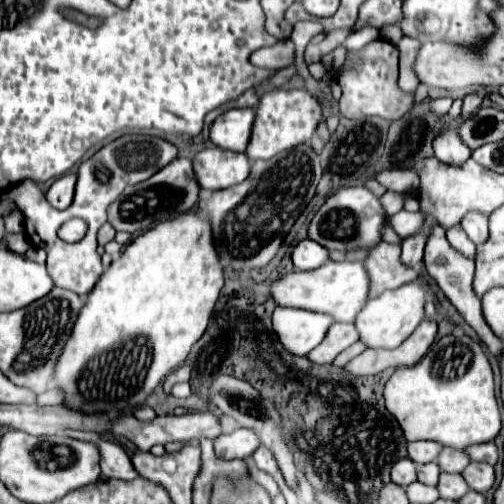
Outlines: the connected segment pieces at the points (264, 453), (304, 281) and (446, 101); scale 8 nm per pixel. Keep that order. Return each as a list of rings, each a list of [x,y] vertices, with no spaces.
[[[260,445],[260,447],[252,453],[252,461],[254,461],[254,465],[256,465],[258,469],[262,469],[262,471],[266,471],[266,473],[276,473],[276,471],[278,471],[272,451],[268,451],[264,445]]]
[[[326,261],[316,271],[292,271],[276,279],[270,287],[278,307],[296,307],[316,313],[328,313],[334,321],[354,323],[354,317],[364,307],[368,297],[368,273],[360,261]]]
[[[440,98],[430,103],[429,109],[438,116],[448,113],[452,106],[453,100],[450,98]]]

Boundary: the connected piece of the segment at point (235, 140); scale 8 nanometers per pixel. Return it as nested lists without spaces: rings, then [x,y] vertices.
[[[230,109],[222,113],[210,127],[210,141],[216,147],[244,151],[250,139],[254,109]]]

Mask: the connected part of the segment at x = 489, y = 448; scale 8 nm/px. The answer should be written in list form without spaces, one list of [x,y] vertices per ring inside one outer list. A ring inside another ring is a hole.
[[[492,441],[464,447],[464,453],[468,453],[470,461],[484,461],[490,465],[496,465],[496,461],[498,461],[498,451],[496,451],[496,445]]]

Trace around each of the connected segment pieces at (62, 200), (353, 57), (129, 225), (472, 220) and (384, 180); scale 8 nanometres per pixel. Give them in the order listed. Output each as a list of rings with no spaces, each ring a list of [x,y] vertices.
[[[66,173],[60,179],[56,179],[50,189],[46,191],[46,199],[52,207],[56,209],[66,209],[70,207],[72,199],[74,199],[74,185],[76,185],[76,175],[74,173]]]
[[[372,41],[362,51],[352,51],[346,57],[346,71],[338,77],[342,97],[338,101],[340,113],[348,119],[378,115],[388,121],[400,119],[414,105],[414,93],[398,87],[398,49],[388,41]]]
[[[178,157],[164,169],[160,169],[156,175],[152,175],[148,181],[124,189],[124,193],[108,207],[108,223],[116,231],[126,231],[126,233],[148,231],[154,227],[154,223],[168,221],[170,217],[178,217],[180,213],[190,211],[198,203],[198,191],[200,187],[194,179],[192,161]]]
[[[470,213],[462,221],[462,227],[474,243],[482,243],[488,239],[488,217],[484,217],[484,213]]]
[[[412,169],[380,171],[376,175],[376,181],[384,185],[388,191],[396,193],[412,193],[412,189],[418,189],[418,175]]]

